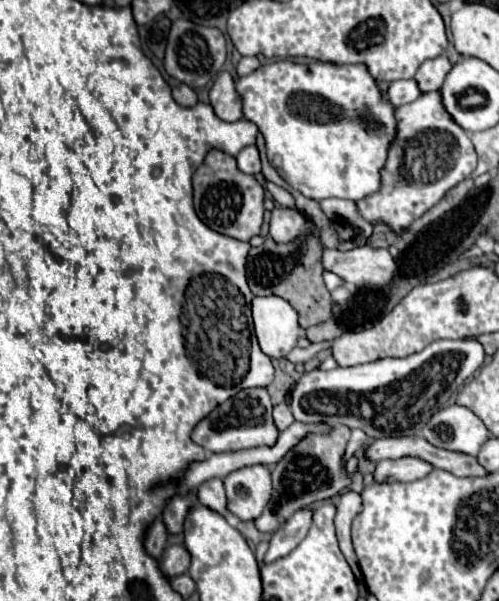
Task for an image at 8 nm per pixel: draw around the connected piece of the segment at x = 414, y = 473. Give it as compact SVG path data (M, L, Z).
M420 458L382 460L374 470L374 482L412 482L432 472L432 466Z

